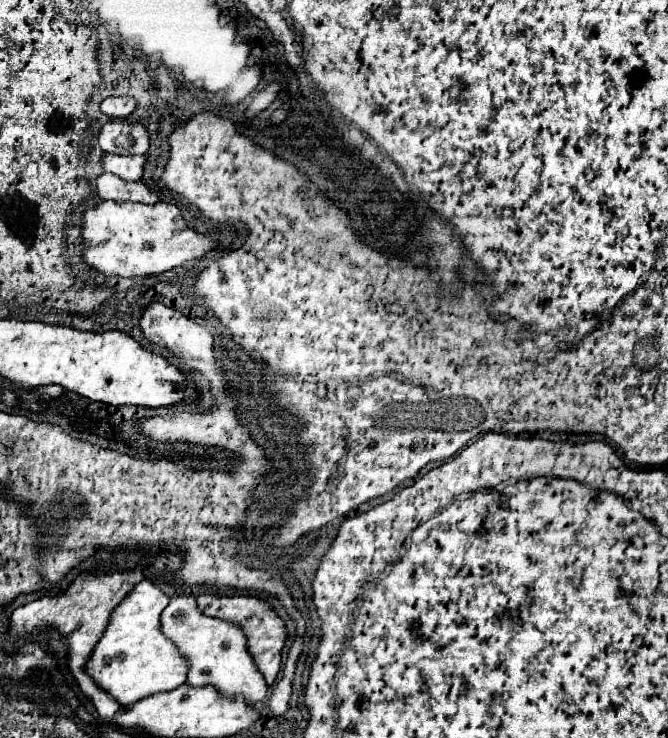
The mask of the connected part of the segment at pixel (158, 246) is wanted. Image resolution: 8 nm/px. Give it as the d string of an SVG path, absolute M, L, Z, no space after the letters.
M106 200L96 208L86 210L82 238L82 258L92 268L108 276L124 278L150 276L172 270L186 260L202 258L206 252L214 250L220 244L218 240L202 236L190 226L186 226L178 206L172 202L158 202L154 206L148 206L138 202L120 204L114 200Z

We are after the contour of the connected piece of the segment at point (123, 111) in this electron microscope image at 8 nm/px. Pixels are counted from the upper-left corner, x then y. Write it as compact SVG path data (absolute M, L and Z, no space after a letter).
M116 96L116 98L106 98L102 104L100 104L100 110L110 116L110 118L126 118L134 112L136 108L136 98L134 96Z

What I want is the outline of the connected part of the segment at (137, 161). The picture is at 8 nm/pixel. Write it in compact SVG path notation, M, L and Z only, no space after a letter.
M104 154L102 158L104 172L118 174L126 182L140 180L144 174L146 166L146 154L128 154L128 156L118 156L118 154Z

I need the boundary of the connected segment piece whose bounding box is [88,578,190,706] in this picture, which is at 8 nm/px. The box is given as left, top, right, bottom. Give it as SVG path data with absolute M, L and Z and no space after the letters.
M142 580L116 608L102 640L96 644L94 654L88 660L88 674L122 706L132 706L134 702L142 700L142 696L168 692L186 682L190 666L160 630L160 614L168 602L170 598L154 580Z

